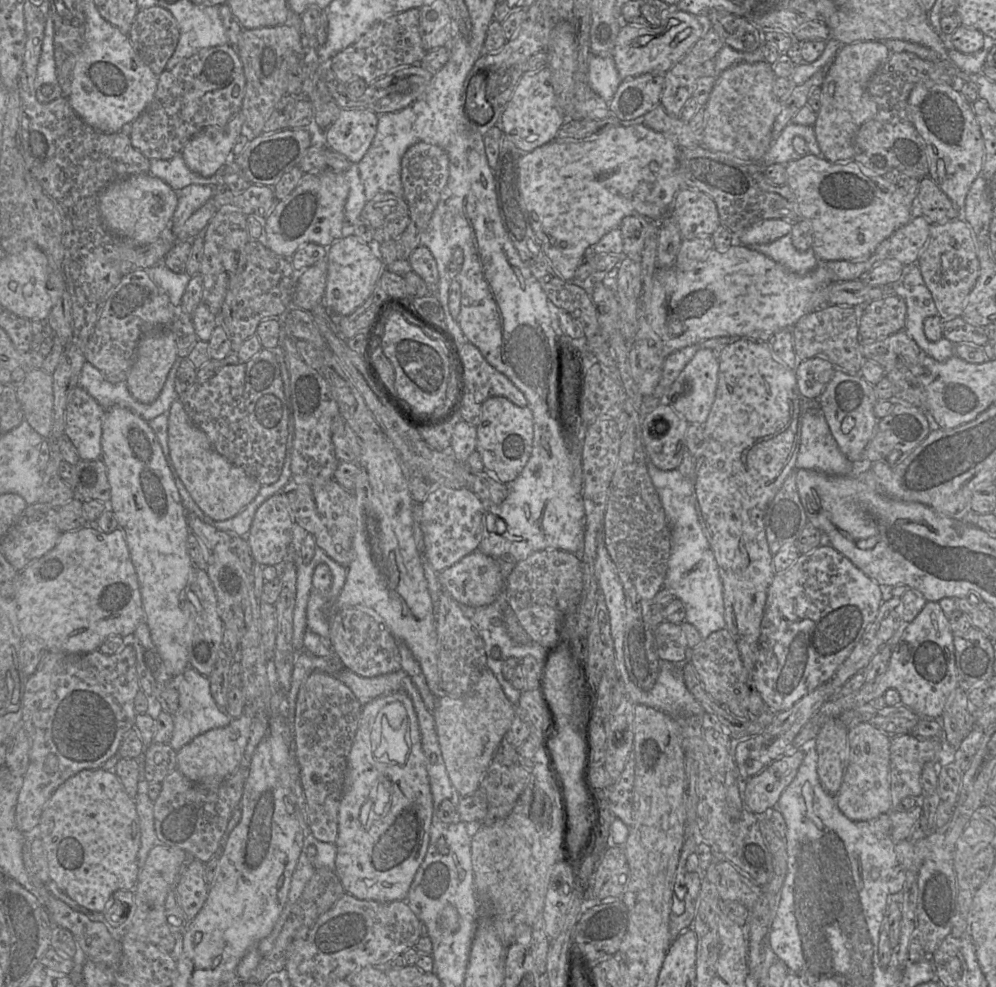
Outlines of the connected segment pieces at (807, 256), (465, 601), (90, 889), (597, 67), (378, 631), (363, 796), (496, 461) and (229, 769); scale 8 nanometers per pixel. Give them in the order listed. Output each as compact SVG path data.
M791 233L774 242L755 244L749 248L764 254L790 271L800 275L812 272L820 264L812 247L803 252L794 247Z
M476 549L456 564L439 572L437 579L441 587L460 605L479 607L493 603L505 588L500 565L497 560Z
M88 769L70 777L46 804L39 827L47 853L50 880L77 904L92 912L104 913L114 892L135 889L140 873L141 829L135 800L127 794L114 771Z
M590 52L588 84L594 92L609 103L621 82L612 56L597 56Z
M345 608L328 618L329 641L345 668L362 677L375 677L401 669L398 640L381 618L368 608Z
M399 691L375 698L362 707L338 812L335 871L345 892L361 900L406 901L429 846L432 815L433 798L412 700Z
M489 397L481 404L480 423L476 426L476 451L480 454L484 470L502 483L514 481L527 464L534 436L533 414L505 397Z
M244 707L244 712L242 713L242 715L238 718L234 718L231 720L231 722L225 726L225 727L221 727L221 728L215 728L212 730L209 730L207 732L205 732L204 734L201 734L199 736L197 736L196 738L194 738L190 743L188 743L187 745L183 746L178 752L177 752L177 769L185 776L187 777L189 780L197 783L198 785L200 785L201 787L204 787L205 789L209 789L209 790L216 790L221 783L227 778L229 777L232 773L235 772L235 770L242 765L242 758L245 752L245 748L247 746L250 734L251 734L251 726L252 726L252 718L250 716L248 716L245 713L245 707Z

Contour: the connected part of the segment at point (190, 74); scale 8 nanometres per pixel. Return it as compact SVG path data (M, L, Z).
M227 44L202 50L182 60L172 70L165 70L158 80L152 101L132 122L130 140L133 147L148 159L170 160L181 153L184 146L203 129L224 126L240 113L245 96L246 79L242 62L235 47Z

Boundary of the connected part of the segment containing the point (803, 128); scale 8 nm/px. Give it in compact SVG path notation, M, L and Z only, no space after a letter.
M790 122L771 144L762 160L762 165L764 167L772 164L786 165L790 161L802 158L803 156L799 155L793 148L793 138L796 136L801 136L806 141L809 149L808 154L822 156L814 127Z

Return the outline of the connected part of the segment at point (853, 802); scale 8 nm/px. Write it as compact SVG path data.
M869 723L848 730L849 760L843 782L835 796L838 808L853 821L873 821L892 810L890 791L891 739Z

